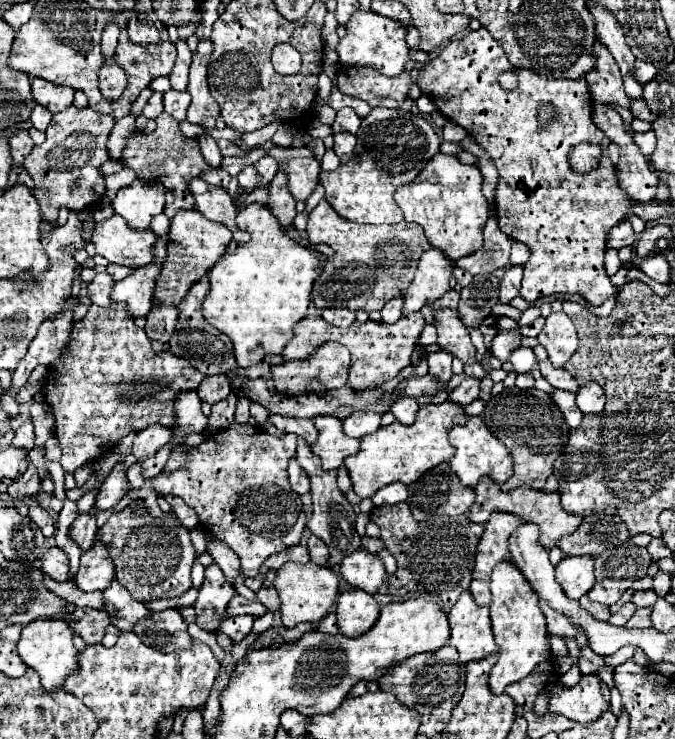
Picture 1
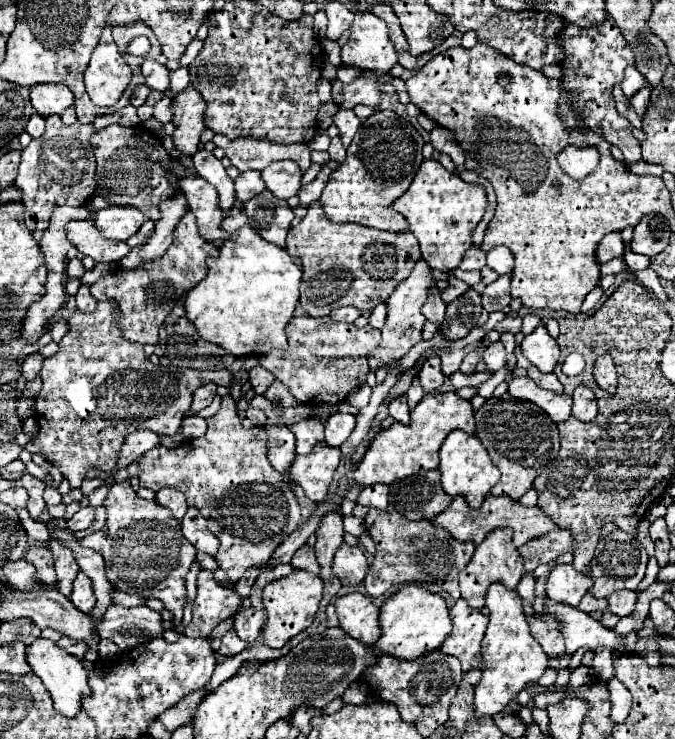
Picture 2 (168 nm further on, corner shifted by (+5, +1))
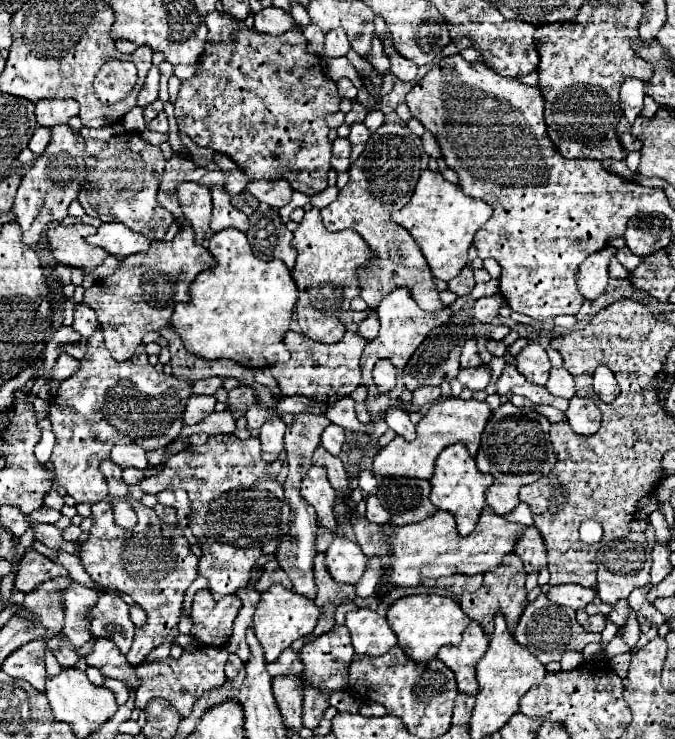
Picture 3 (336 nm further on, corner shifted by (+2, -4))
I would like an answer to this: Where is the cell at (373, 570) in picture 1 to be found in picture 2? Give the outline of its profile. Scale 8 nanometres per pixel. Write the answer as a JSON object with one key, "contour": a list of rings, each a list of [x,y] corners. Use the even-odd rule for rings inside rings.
{"contour":[[[342,544],[334,556],[332,568],[344,586],[356,586],[356,584],[364,582],[368,570],[370,570],[370,564],[368,564],[368,558],[362,548]]]}

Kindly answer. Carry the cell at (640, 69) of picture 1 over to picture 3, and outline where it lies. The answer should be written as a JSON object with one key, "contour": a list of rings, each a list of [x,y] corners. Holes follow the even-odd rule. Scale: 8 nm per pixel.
{"contour":[[[627,79],[623,85],[621,85],[621,97],[619,97],[619,105],[621,105],[621,111],[625,115],[625,119],[629,123],[635,121],[635,117],[641,113],[643,109],[643,97],[645,97],[645,91],[643,91],[645,83],[639,81],[639,79]]]}

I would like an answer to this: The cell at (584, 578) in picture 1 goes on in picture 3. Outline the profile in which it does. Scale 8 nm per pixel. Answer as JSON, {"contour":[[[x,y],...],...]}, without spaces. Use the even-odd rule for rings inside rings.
{"contour":[[[559,585],[559,587],[551,587],[547,597],[557,603],[557,605],[565,605],[571,607],[573,611],[583,609],[587,603],[591,603],[595,599],[595,591],[581,587],[581,585]]]}

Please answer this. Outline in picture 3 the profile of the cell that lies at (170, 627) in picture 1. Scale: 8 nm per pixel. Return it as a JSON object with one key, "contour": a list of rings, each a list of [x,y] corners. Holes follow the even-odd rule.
{"contour":[[[99,595],[95,607],[91,609],[89,631],[93,637],[111,639],[121,653],[127,653],[135,631],[135,625],[129,619],[129,605],[117,595]]]}

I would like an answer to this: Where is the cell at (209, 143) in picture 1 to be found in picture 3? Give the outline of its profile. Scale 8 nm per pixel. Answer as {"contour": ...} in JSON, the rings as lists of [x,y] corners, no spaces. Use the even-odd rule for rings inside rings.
{"contour":[[[215,185],[215,187],[211,187],[211,193],[213,193],[211,229],[217,233],[217,231],[223,231],[227,227],[233,227],[233,229],[247,233],[249,219],[247,219],[247,215],[243,215],[241,211],[237,211],[231,205],[231,197],[225,193],[225,189],[221,185]]]}

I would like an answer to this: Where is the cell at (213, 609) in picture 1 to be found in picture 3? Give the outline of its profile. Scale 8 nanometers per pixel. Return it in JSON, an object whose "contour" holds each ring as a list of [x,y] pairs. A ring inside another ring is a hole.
{"contour":[[[197,591],[191,607],[191,637],[209,647],[221,647],[233,633],[233,621],[241,609],[241,599],[237,595],[227,595],[221,601],[213,601],[211,591]]]}

